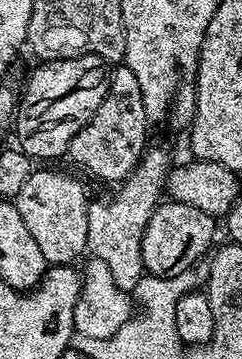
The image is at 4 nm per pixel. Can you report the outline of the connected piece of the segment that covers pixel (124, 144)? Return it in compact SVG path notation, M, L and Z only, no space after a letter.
M114 67L107 98L103 98L103 106L95 110L87 126L83 126L83 130L79 130L75 138L71 138L68 159L73 159L83 171L90 172L97 180L124 182L145 154L149 124L151 125L151 116L143 106L143 90L139 90L139 78L135 78L129 68Z

